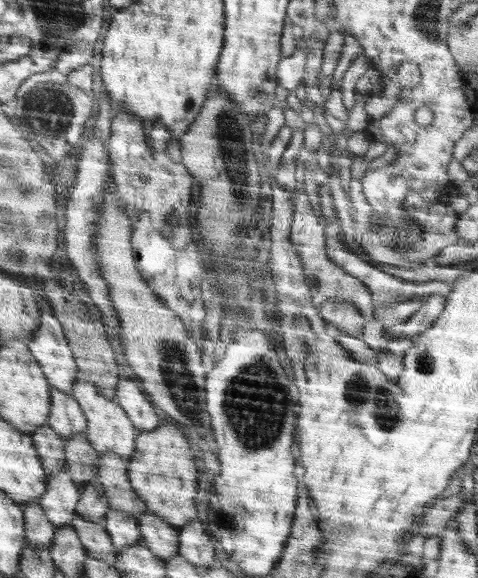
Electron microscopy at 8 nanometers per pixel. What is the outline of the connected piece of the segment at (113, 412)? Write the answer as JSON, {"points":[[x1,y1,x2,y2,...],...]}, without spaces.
{"points":[[84,376,73,390,73,395,81,402,89,420,87,437,92,444,102,453,114,452,129,458,134,456,138,430,131,418,128,418,128,411,120,406,116,399,105,395,94,382,87,380]]}

